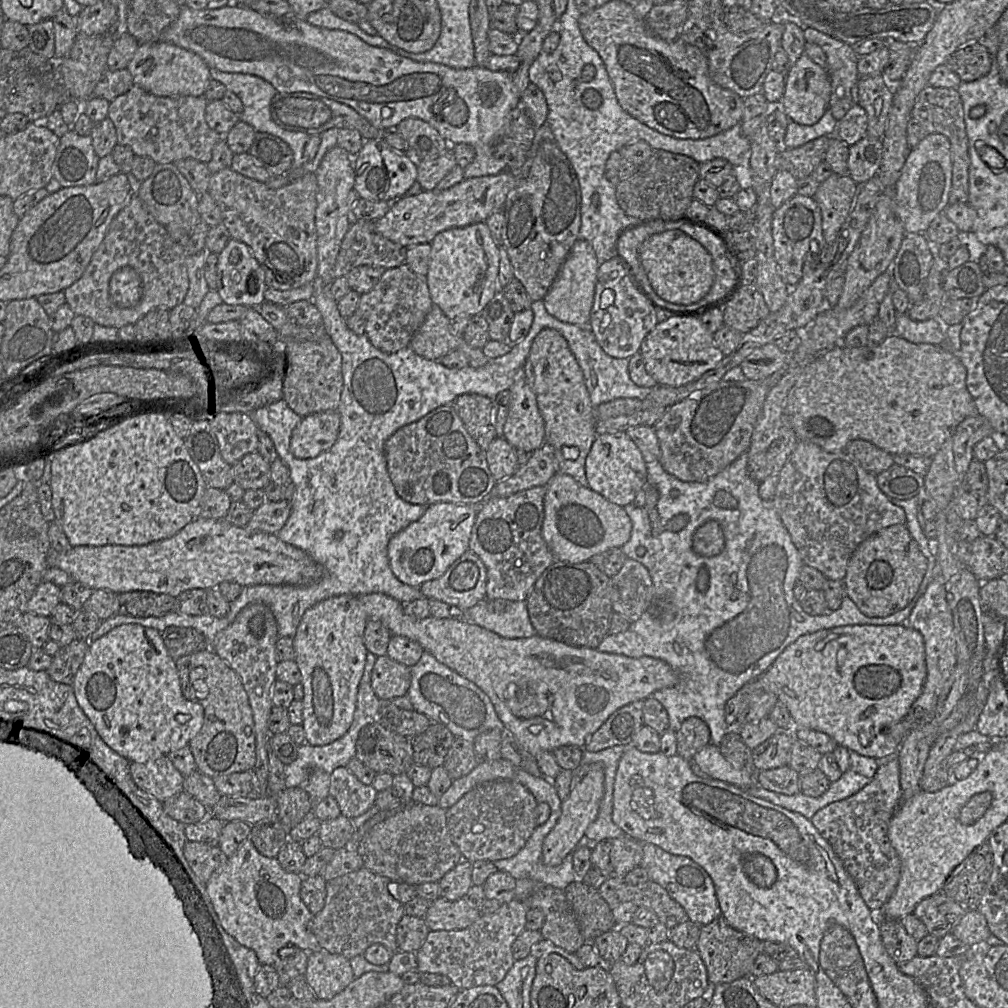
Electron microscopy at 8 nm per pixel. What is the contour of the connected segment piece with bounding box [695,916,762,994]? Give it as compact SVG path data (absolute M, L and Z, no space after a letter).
M720 916L711 923L700 927L699 938L697 940L695 950L700 955L706 966L708 980L711 985L708 992L708 994L710 994L712 986L722 983L730 983L739 978L750 975L756 957L762 953L762 941L732 928L727 924L725 919Z

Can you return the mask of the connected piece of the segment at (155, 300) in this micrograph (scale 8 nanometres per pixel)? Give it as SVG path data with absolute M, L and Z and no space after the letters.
M137 194L114 217L108 231L82 276L64 290L65 303L75 315L86 316L95 324L119 329L135 324L154 308L170 311L183 303L189 289L185 247L175 242L166 228L144 208Z

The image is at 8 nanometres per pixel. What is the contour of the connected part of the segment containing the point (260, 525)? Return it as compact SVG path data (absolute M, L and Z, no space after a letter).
M287 500L266 501L254 510L250 521L245 527L254 532L275 534L285 525L290 512L291 506Z

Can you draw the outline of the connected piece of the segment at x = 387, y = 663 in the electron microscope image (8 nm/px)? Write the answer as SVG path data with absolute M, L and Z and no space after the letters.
M387 655L377 656L371 673L374 693L382 701L405 696L411 684L411 669Z

